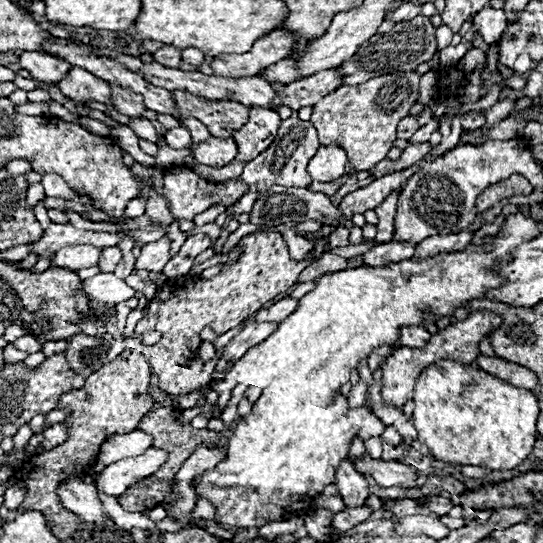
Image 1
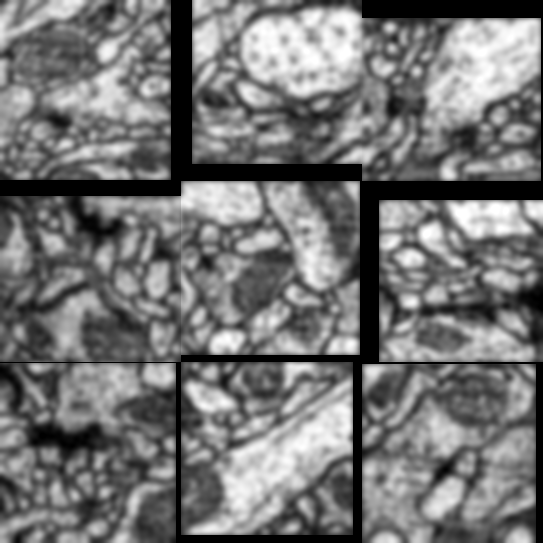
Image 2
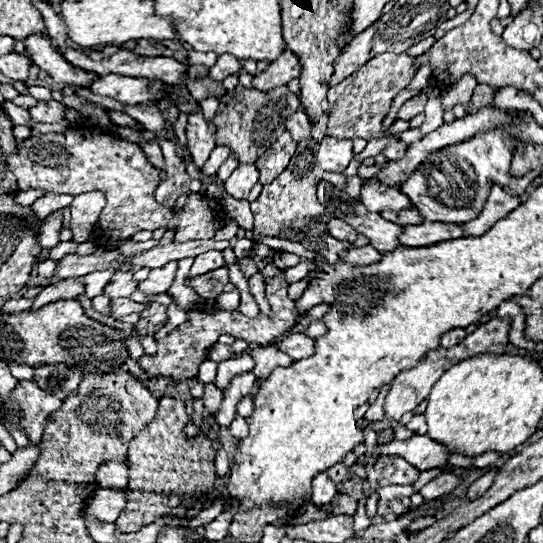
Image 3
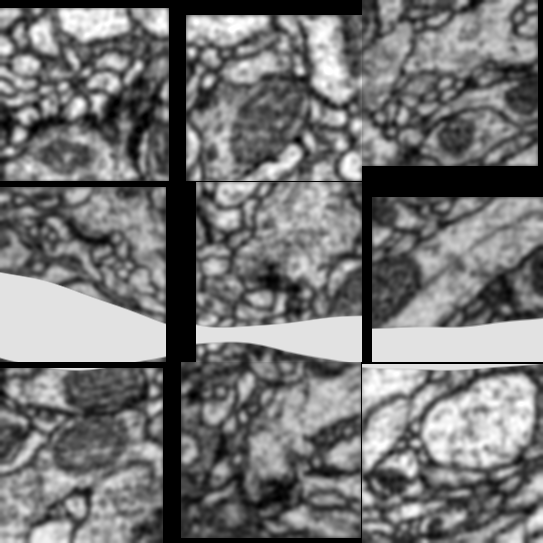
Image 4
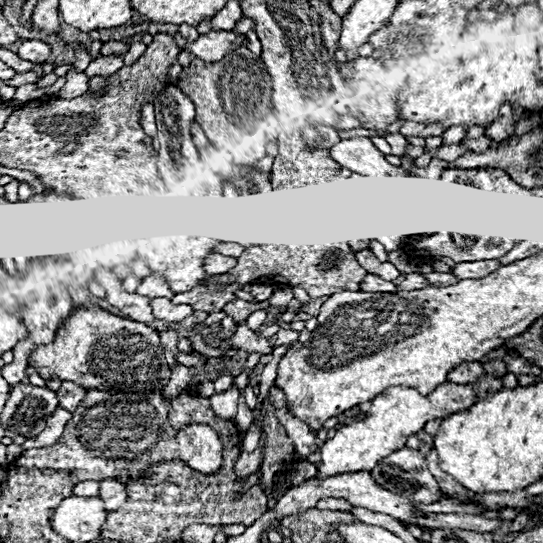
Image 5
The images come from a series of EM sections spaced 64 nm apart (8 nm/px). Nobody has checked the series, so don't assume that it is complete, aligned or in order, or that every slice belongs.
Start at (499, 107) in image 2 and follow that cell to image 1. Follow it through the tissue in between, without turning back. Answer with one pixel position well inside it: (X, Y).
(355, 490)

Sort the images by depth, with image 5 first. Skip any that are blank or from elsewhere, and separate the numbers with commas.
5, 4, 2, 3, 1

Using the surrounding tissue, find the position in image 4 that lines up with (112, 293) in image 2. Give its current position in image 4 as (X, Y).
(102, 284)

